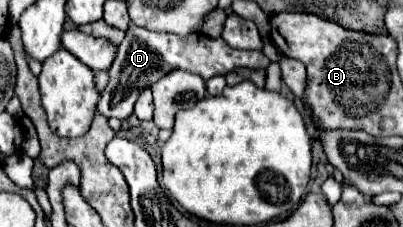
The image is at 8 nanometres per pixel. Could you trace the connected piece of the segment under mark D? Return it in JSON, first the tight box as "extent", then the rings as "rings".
{"extent":[98,24,270,120],"rings":[[[132,24],[126,30],[126,38],[118,46],[116,60],[114,60],[112,68],[108,70],[110,82],[102,92],[98,110],[106,118],[126,120],[134,110],[134,102],[136,102],[138,94],[146,86],[156,84],[156,80],[160,80],[172,68],[182,68],[182,70],[194,72],[194,74],[202,76],[204,80],[208,80],[212,76],[226,76],[228,72],[242,68],[242,66],[266,68],[268,64],[270,64],[270,60],[262,52],[232,48],[222,38],[210,38],[206,34],[200,34],[200,32],[194,32],[190,36],[162,34],[162,32],[152,32],[152,30],[138,28]]]}

